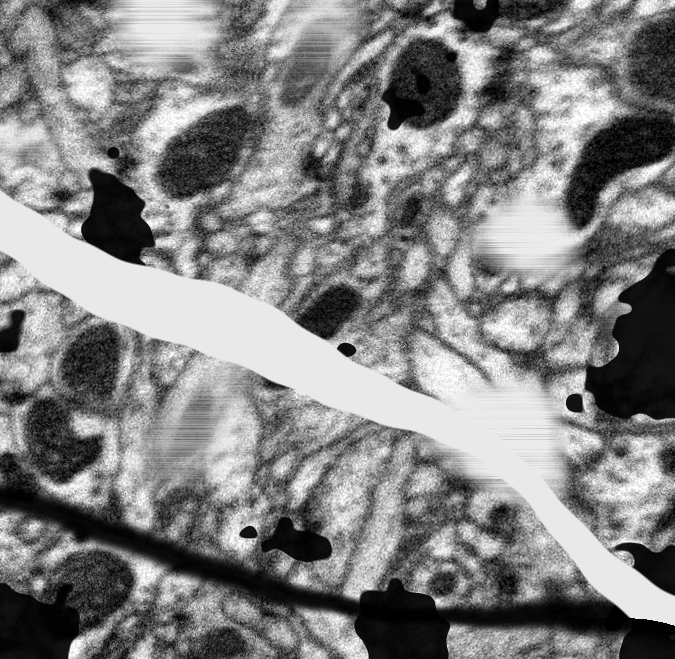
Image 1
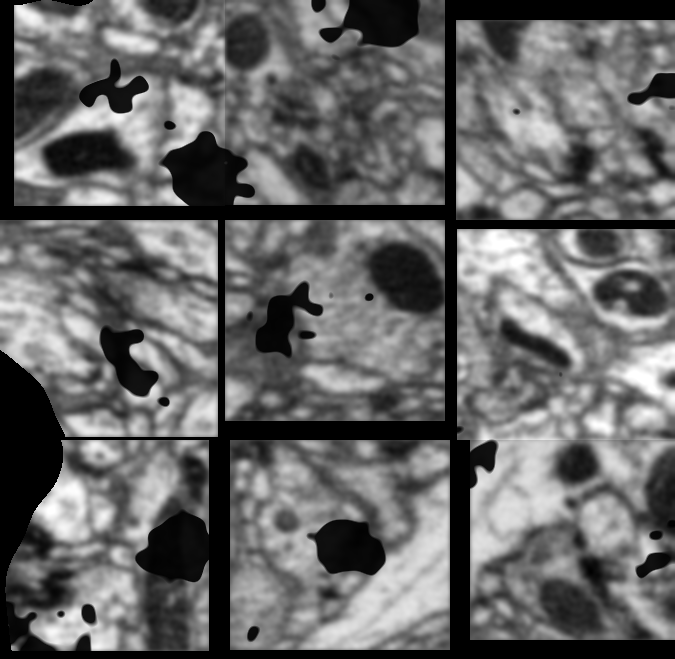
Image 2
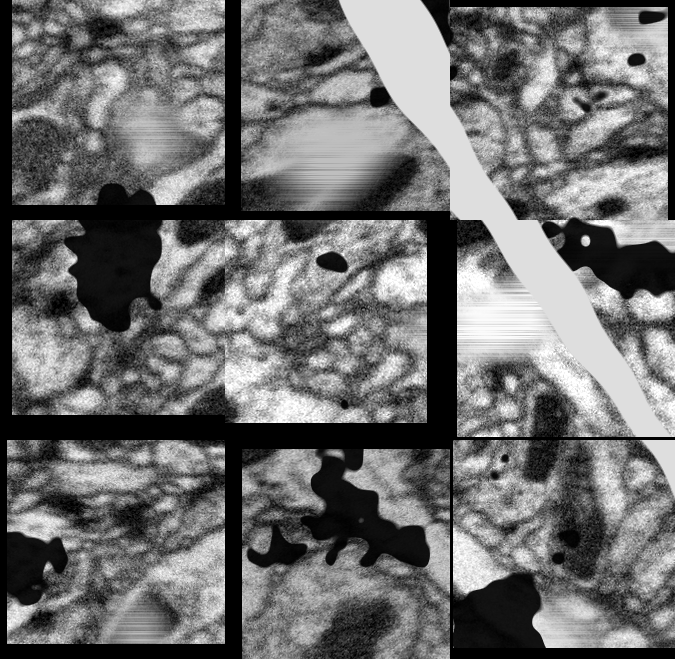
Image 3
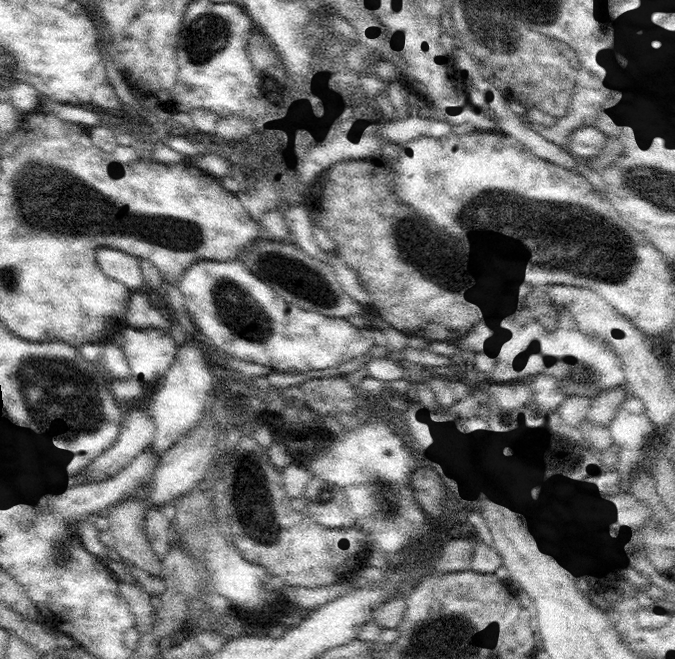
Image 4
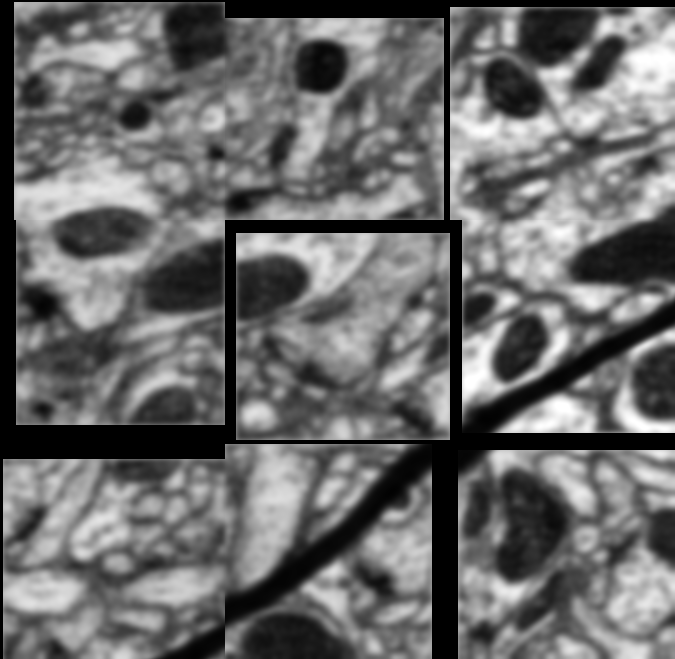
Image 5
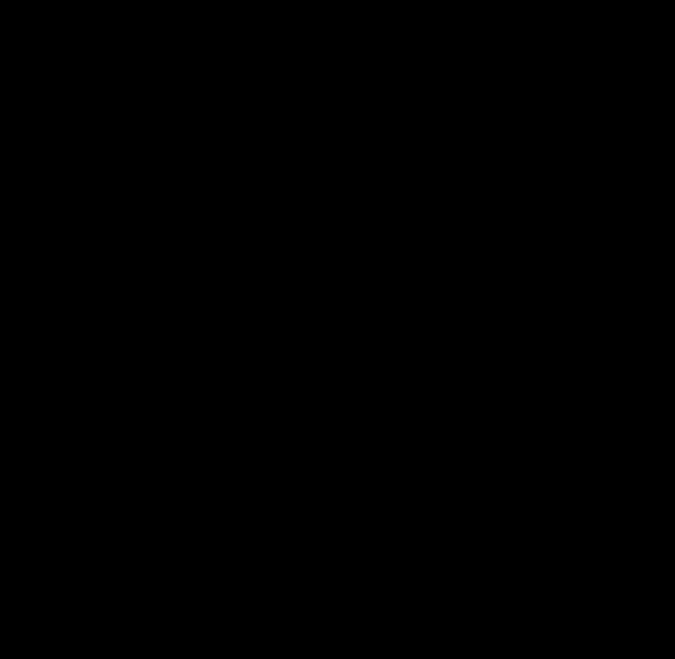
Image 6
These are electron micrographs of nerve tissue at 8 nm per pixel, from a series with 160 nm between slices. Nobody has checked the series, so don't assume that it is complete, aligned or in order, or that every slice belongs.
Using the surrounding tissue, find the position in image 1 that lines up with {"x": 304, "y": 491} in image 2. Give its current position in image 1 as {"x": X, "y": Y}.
{"x": 405, "y": 562}

